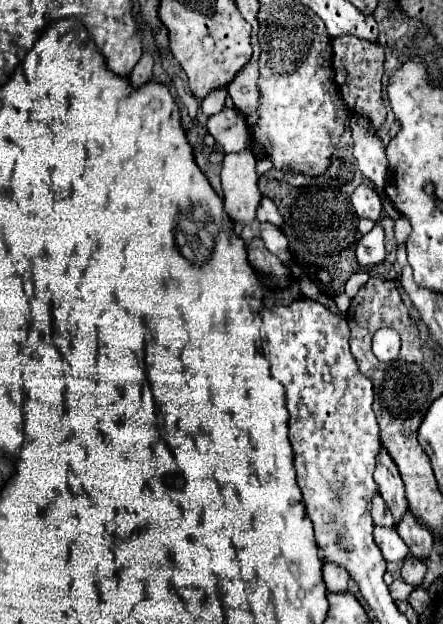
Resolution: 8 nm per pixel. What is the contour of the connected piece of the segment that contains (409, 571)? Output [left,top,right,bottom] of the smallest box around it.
[402,556,426,586]

